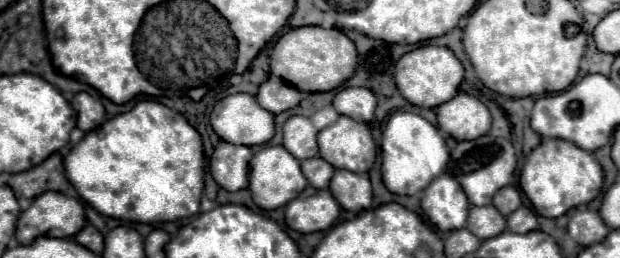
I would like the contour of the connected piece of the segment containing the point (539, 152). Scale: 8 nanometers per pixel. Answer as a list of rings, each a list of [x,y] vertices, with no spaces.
[[[544,138],[526,158],[520,172],[520,188],[532,202],[534,210],[546,218],[558,218],[570,208],[588,204],[600,194],[604,182],[602,166],[592,152],[578,148],[562,138]]]

